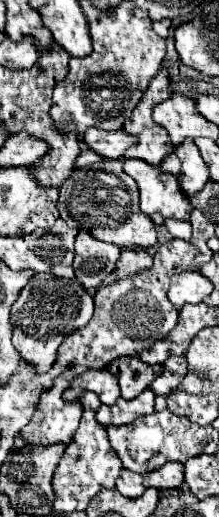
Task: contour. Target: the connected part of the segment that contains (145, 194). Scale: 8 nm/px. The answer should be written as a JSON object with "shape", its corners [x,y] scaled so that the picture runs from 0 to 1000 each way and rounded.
{"shape":[[[557,304],[566,331],[621,350],[639,369],[639,404],[667,412],[712,435],[740,435],[758,420],[795,424],[868,424],[877,397],[813,366],[813,350],[776,342],[776,335],[731,331],[648,308],[575,308]]]}

